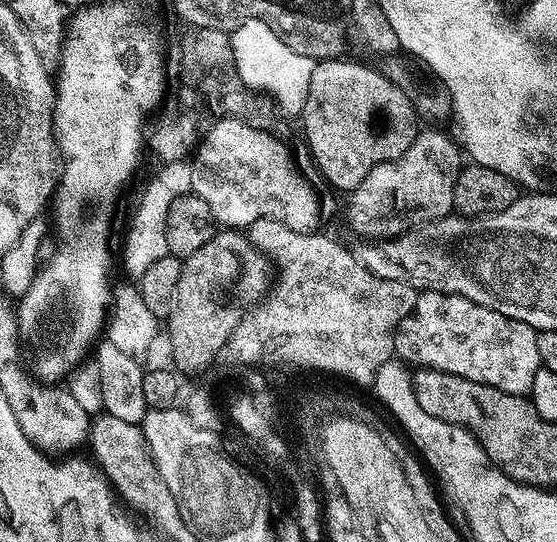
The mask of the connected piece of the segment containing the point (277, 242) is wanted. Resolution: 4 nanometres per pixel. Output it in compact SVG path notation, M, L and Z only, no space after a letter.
M257 218L257 220L249 226L248 237L250 242L268 258L272 259L273 263L277 266L276 290L278 286L278 292L274 296L274 302L267 301L265 304L262 304L259 308L259 312L249 319L248 324L242 325L242 330L237 329L234 331L234 335L232 335L229 340L233 357L239 357L245 360L257 359L260 356L265 356L266 358L291 358L296 362L309 363L310 366L329 367L330 370L341 370L343 374L354 375L358 381L367 382L370 378L376 380L376 374L380 372L382 365L384 365L385 362L391 361L392 355L394 354L394 334L397 332L399 324L410 314L413 314L418 304L419 291L412 289L406 282L393 282L392 280L384 280L383 278L376 277L373 272L362 265L361 261L359 261L355 255L353 258L336 239L329 238L328 235L322 233L323 232L305 234L304 232L296 232L292 228L288 228L288 224L280 224L280 220L272 220L271 218Z

